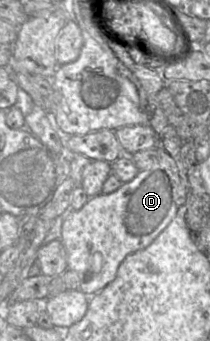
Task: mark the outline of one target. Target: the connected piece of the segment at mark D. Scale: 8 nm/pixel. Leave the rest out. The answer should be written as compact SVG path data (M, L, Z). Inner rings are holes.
M161 147L155 148L159 148L159 154L151 168L139 171L131 181L121 184L116 191L90 197L80 210L68 210L64 215L60 240L67 252L67 269L77 272L80 277L79 290L88 297L99 293L114 280L127 255L150 245L172 221L178 208L189 196L190 168L180 156L172 156Z

